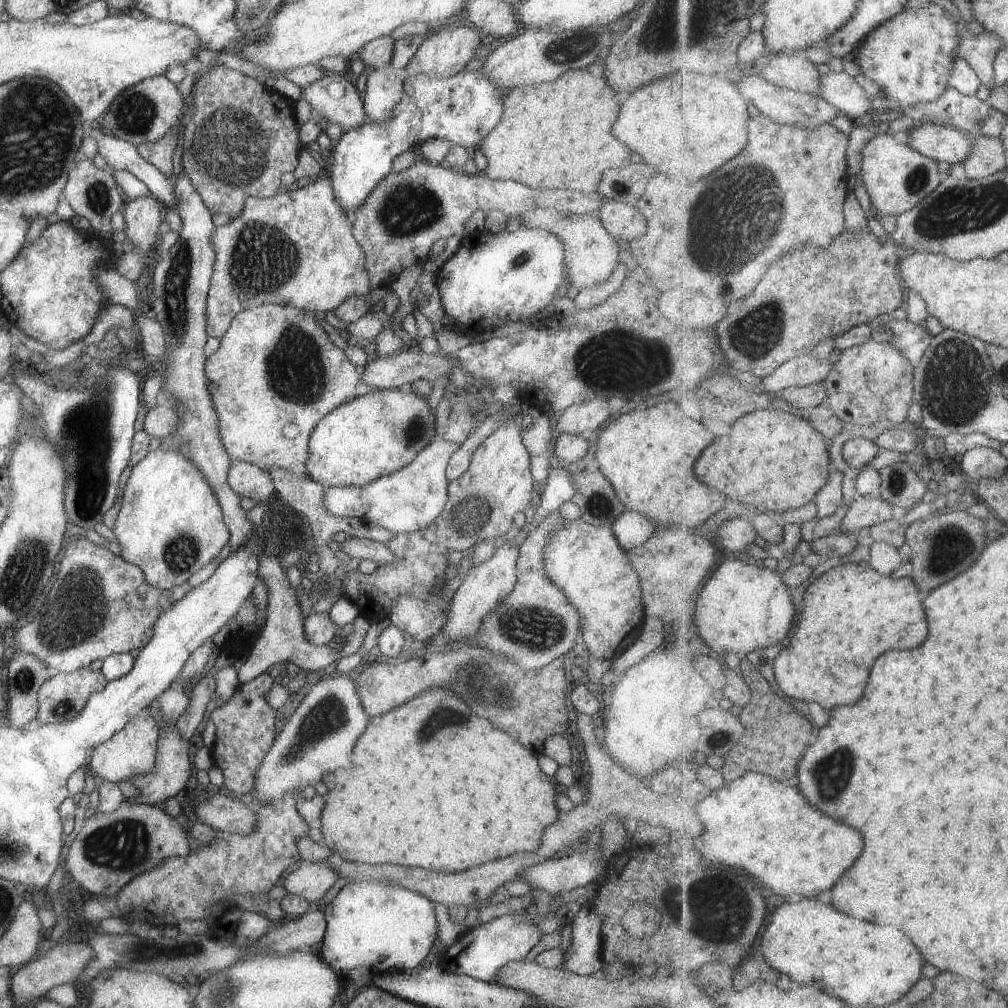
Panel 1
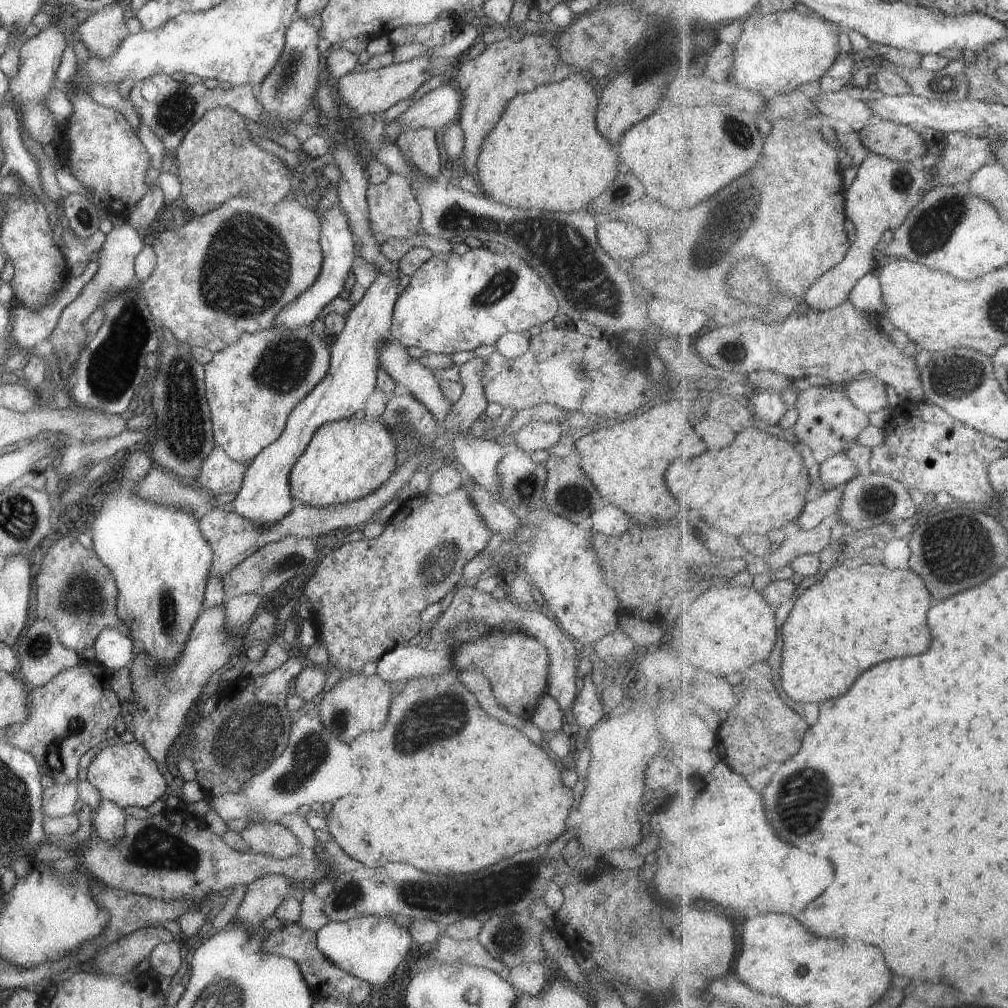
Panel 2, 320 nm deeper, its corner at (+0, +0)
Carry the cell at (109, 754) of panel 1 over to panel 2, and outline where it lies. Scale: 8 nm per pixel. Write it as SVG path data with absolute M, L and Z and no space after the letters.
M133 740L128 743L105 745L86 768L86 780L97 789L101 801L123 807L148 807L163 796L168 776L152 756Z

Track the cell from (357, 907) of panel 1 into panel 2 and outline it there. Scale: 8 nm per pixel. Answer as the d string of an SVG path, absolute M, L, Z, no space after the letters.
M356 916L343 922L328 920L316 930L318 951L337 968L370 985L384 985L407 956L411 942L406 927L396 926L389 916Z

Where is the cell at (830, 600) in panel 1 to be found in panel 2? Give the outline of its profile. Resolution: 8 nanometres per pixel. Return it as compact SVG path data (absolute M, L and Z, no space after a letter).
M841 561L833 568L829 569L817 584L809 586L803 596L795 602L793 610L789 618L784 622L781 628L782 638L784 640L784 655L782 658L781 678L785 692L799 704L805 702L827 702L831 698L839 698L845 696L849 692L849 688L861 678L861 674L885 660L893 660L899 656L917 656L917 654L925 654L931 648L931 632L927 626L927 612L931 608L931 594L925 586L925 582L909 568L909 570L890 569L885 563L873 564L865 561L858 567L852 567L849 563Z

